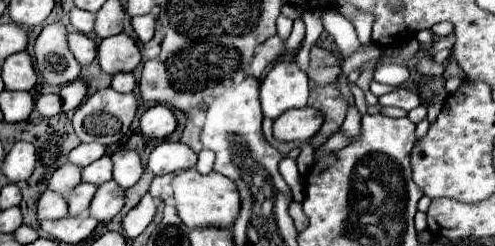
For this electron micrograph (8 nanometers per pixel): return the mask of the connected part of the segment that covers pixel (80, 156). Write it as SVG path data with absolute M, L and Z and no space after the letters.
M80 144L80 146L76 146L76 148L68 154L68 162L74 164L74 166L84 168L84 166L88 166L90 162L102 158L104 152L106 152L106 148L104 148L102 144Z

